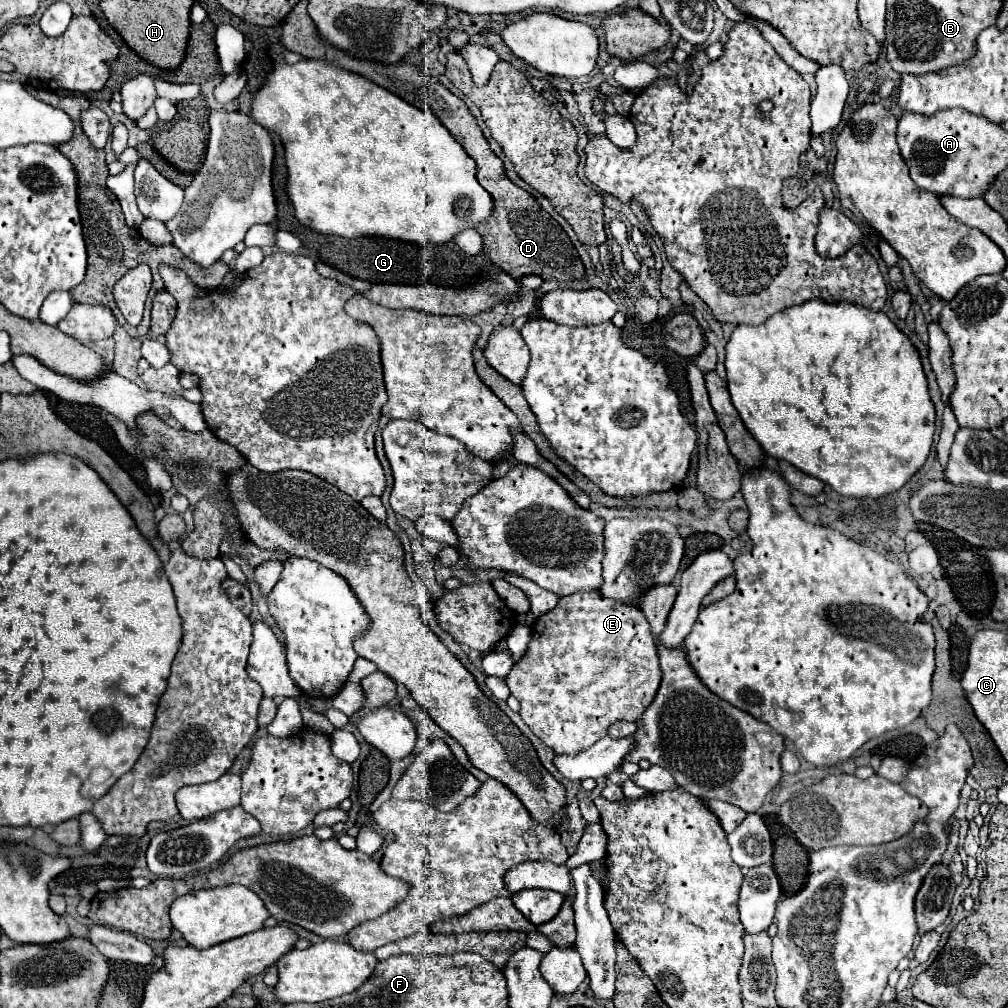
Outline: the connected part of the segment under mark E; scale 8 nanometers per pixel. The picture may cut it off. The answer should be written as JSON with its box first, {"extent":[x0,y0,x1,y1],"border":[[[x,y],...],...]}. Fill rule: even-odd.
{"extent":[504,591,662,753],"border":[[[580,591],[580,593],[572,593],[568,597],[562,597],[558,607],[550,613],[546,613],[544,617],[540,617],[534,627],[532,627],[532,641],[530,641],[530,647],[528,647],[528,653],[526,657],[516,663],[510,673],[504,677],[510,693],[520,701],[522,709],[520,709],[520,717],[524,719],[524,723],[532,729],[532,733],[542,741],[546,743],[554,753],[572,753],[572,751],[582,751],[584,747],[590,747],[592,743],[596,743],[598,739],[606,737],[606,731],[608,727],[614,723],[614,721],[636,721],[640,719],[640,715],[646,711],[646,707],[652,703],[652,699],[656,697],[656,691],[660,687],[660,679],[662,679],[662,671],[660,671],[660,665],[658,665],[658,649],[652,641],[652,635],[650,635],[650,627],[648,627],[648,621],[642,613],[640,607],[628,607],[624,603],[616,603],[612,599],[604,599],[602,595],[590,591]]]}

